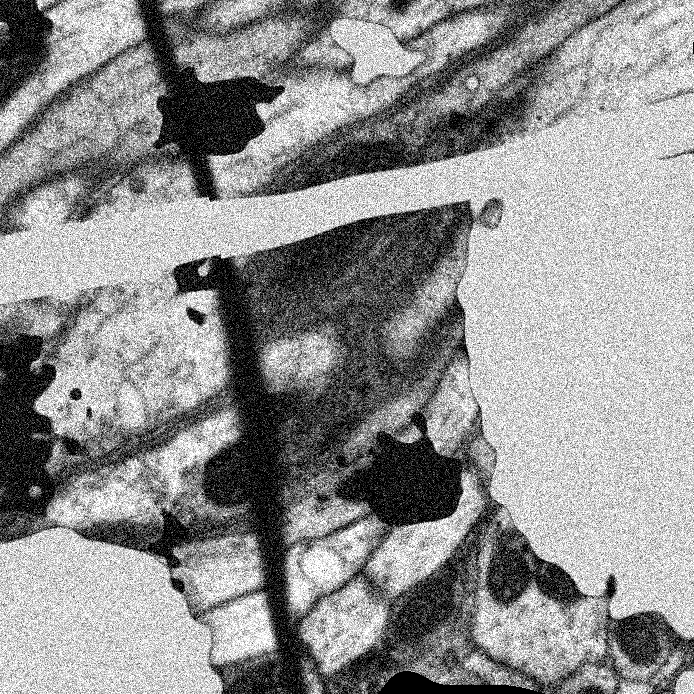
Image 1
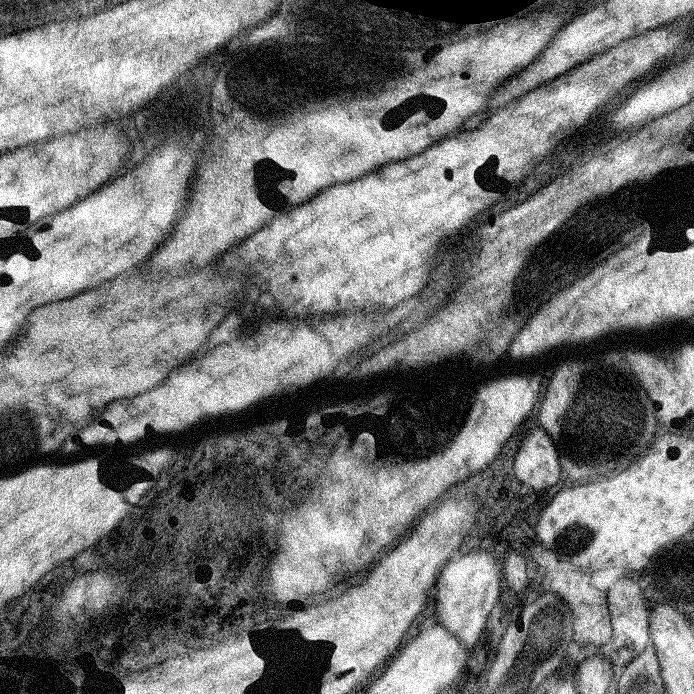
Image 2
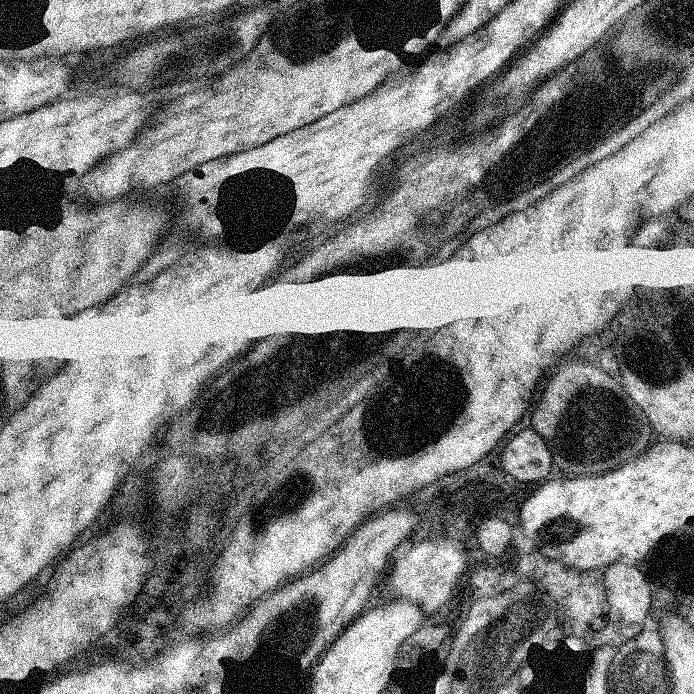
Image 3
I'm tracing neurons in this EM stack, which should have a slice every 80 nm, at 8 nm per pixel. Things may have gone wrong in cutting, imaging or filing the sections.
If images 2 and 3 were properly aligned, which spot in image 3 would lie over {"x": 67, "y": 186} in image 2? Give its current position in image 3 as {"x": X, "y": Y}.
{"x": 44, "y": 90}

